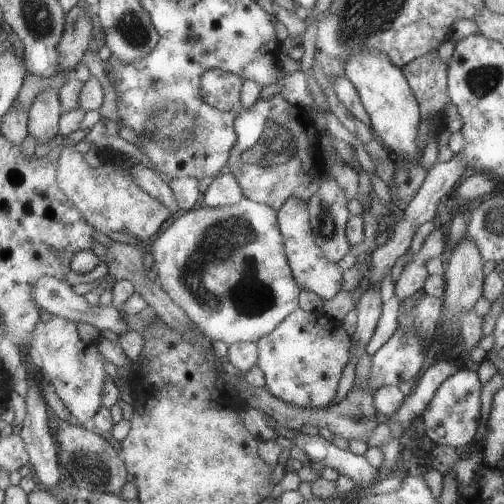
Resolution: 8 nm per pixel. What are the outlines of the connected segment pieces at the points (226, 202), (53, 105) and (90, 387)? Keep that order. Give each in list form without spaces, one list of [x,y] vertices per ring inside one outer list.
[[[222,170],[203,192],[200,203],[207,207],[231,206],[243,198],[240,186],[233,174]]]
[[[43,89],[35,96],[27,113],[27,132],[37,145],[45,144],[57,134],[57,120],[62,112],[57,90]]]
[[[55,315],[50,319],[35,324],[29,340],[30,349],[44,379],[53,387],[53,392],[61,400],[63,408],[79,426],[83,426],[83,423],[102,407],[101,390],[108,376],[103,368],[106,360],[97,352],[94,344],[88,345],[81,341],[74,322]]]

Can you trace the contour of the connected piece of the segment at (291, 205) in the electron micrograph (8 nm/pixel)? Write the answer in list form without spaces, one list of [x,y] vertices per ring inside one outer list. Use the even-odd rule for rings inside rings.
[[[290,196],[276,212],[279,232],[281,232],[287,264],[291,269],[293,280],[300,290],[312,292],[324,302],[331,300],[341,291],[340,268],[335,262],[329,262],[313,240],[307,203]]]

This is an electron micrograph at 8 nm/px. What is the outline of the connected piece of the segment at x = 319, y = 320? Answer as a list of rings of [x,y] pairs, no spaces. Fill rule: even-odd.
[[[297,307],[269,334],[256,341],[256,365],[263,372],[266,389],[279,400],[307,409],[331,406],[341,378],[341,370],[350,359],[350,336],[341,324],[334,322],[321,310],[303,311]]]

